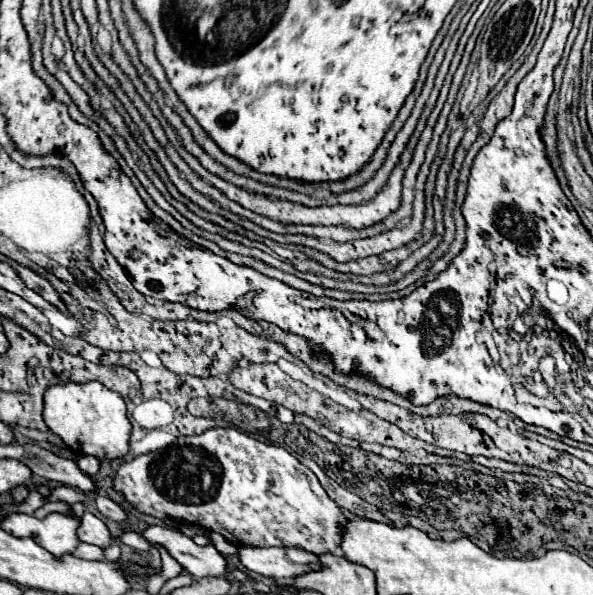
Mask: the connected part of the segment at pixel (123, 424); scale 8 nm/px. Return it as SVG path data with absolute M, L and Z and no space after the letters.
M100 382L50 386L44 394L44 422L76 454L90 454L98 460L122 458L128 454L132 426L126 418L126 404L118 392L108 390Z

